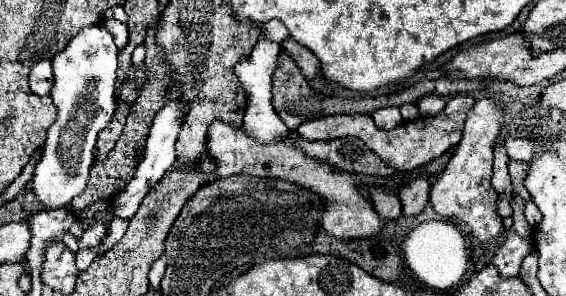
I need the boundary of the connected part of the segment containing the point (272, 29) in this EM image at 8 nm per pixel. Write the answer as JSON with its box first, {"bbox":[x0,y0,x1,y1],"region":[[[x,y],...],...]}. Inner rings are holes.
{"bbox":[265,20,289,44],"region":[[[269,20],[265,24],[265,28],[267,28],[267,34],[269,34],[267,38],[273,40],[273,42],[277,42],[277,44],[281,44],[289,36],[289,30],[285,28],[285,24],[281,20]]]}

